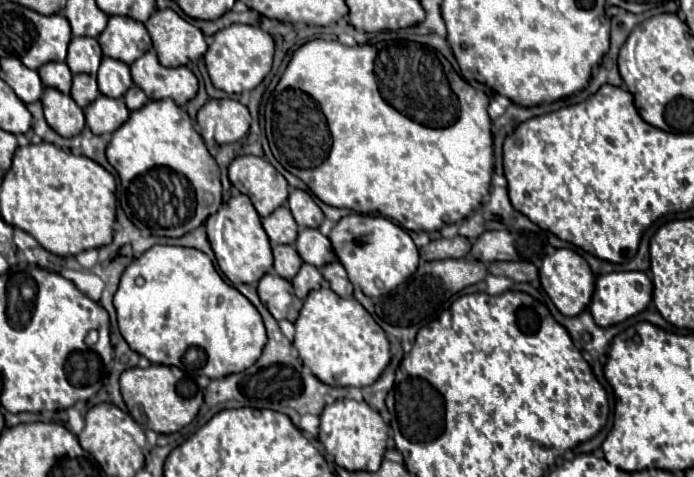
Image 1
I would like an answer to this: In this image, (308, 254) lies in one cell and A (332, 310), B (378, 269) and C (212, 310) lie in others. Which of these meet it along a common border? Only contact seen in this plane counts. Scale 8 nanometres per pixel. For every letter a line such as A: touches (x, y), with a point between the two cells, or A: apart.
A: apart
B: touches (332, 247)
C: apart

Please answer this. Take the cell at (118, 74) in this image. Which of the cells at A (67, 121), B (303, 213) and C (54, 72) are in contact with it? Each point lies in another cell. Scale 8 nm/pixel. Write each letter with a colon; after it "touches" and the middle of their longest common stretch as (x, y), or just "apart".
A: apart
B: apart
C: apart

